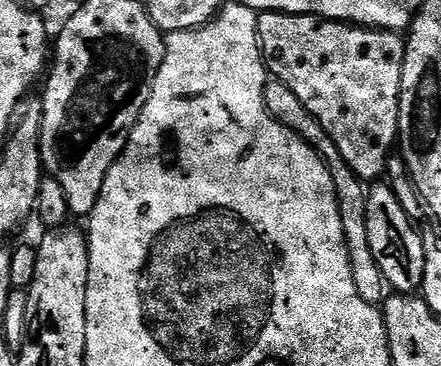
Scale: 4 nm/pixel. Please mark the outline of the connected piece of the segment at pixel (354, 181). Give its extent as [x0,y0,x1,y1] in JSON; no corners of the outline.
[264,79,388,306]

